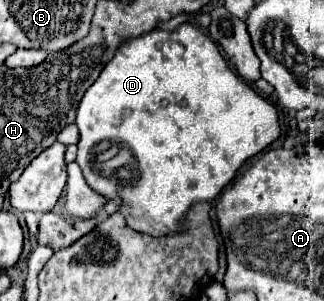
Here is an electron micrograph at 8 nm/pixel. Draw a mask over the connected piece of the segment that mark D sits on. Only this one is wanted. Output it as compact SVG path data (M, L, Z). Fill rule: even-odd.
M182 23L174 31L154 29L150 33L144 33L140 37L136 37L136 39L124 41L116 49L116 55L112 57L112 61L108 61L108 65L102 69L100 77L84 93L84 97L80 101L80 107L78 107L76 125L80 129L80 143L78 143L76 163L80 165L86 183L94 191L104 193L104 197L114 199L122 207L134 207L134 213L124 213L128 225L132 229L140 231L140 233L148 233L148 235L154 235L154 237L174 233L178 229L178 225L182 223L184 213L190 209L192 203L196 203L196 201L214 201L218 197L218 193L234 179L236 171L244 165L244 161L254 157L256 153L264 151L280 135L276 109L264 97L260 97L248 83L244 83L236 73L230 71L230 67L226 65L224 57L218 51L216 43L200 27L196 27L192 23Z

